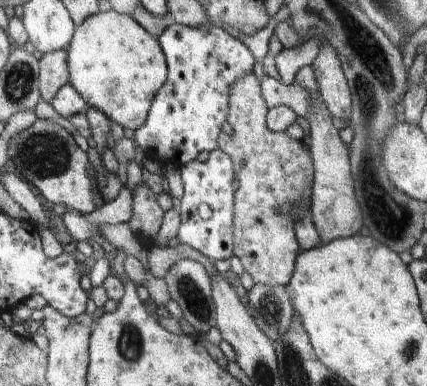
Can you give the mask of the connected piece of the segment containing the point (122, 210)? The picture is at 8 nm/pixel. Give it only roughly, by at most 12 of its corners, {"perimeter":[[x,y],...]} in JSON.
{"perimeter":[[126,186],[100,210],[77,214],[89,223],[115,225],[130,220],[133,194]]}

